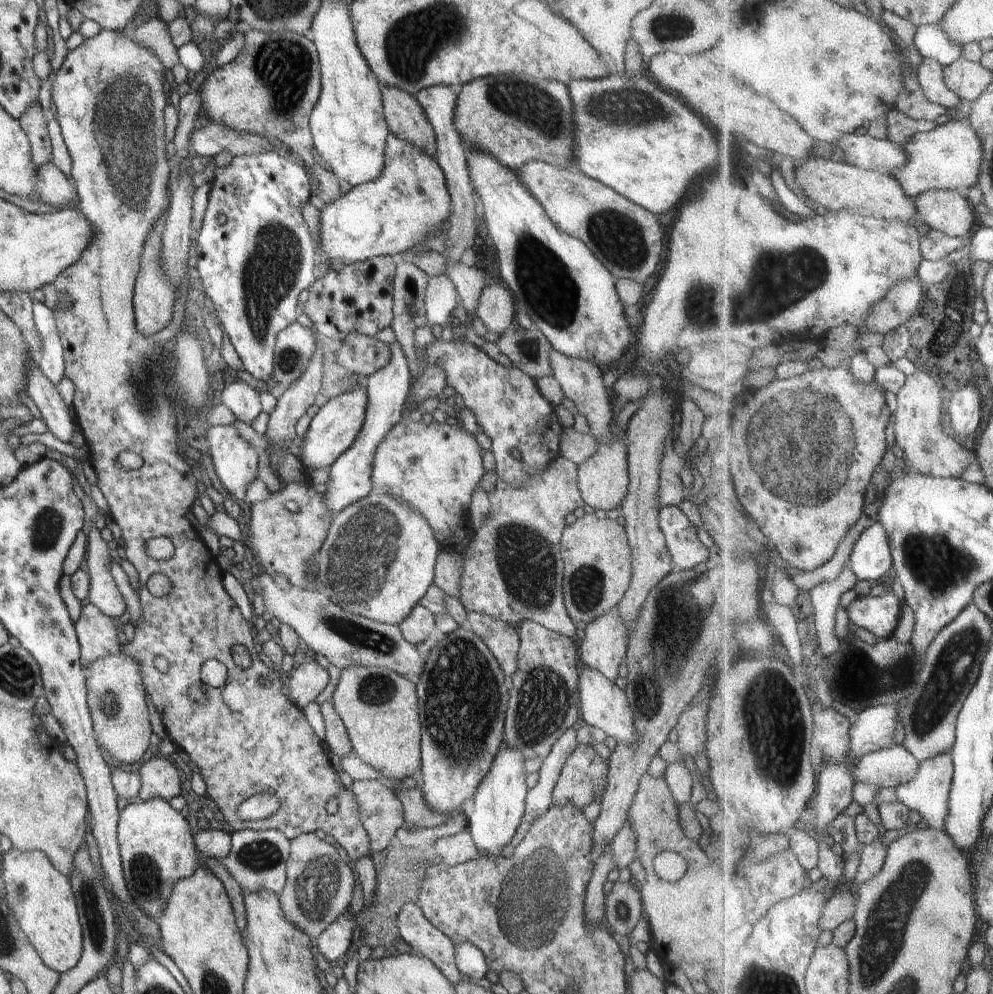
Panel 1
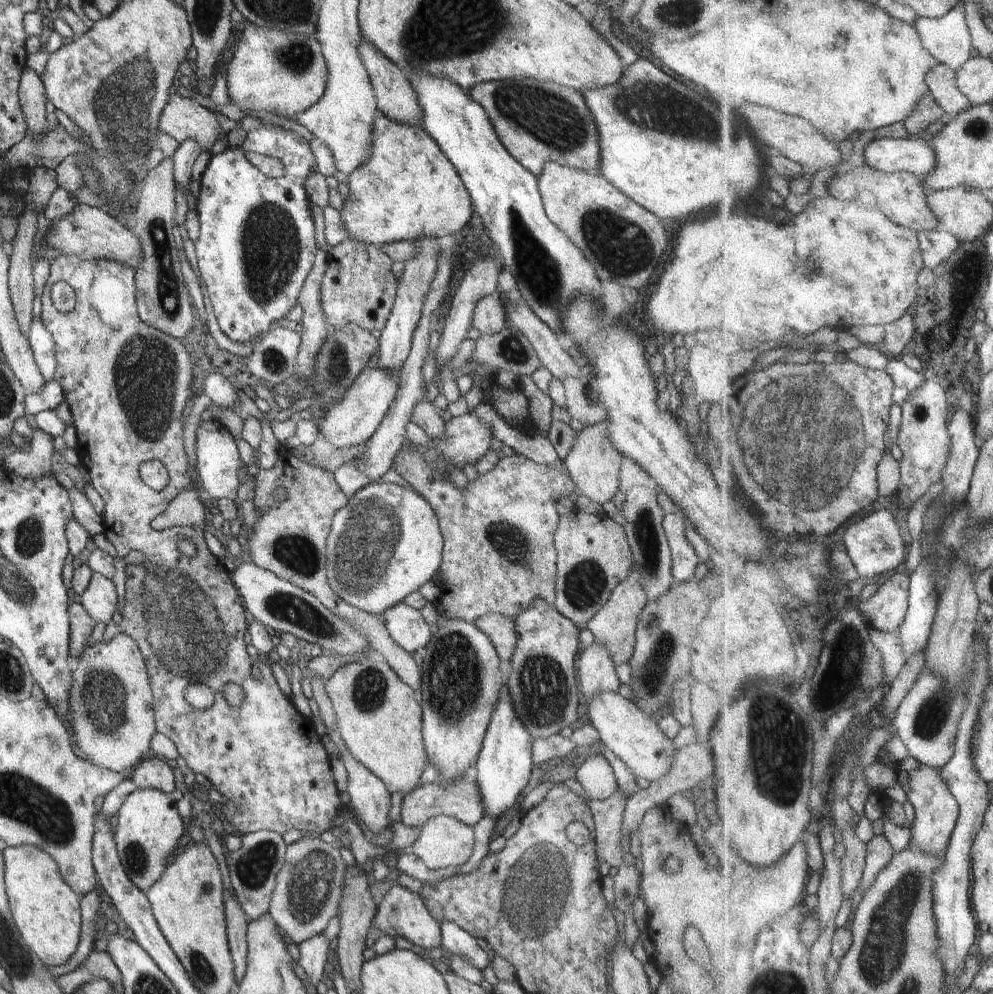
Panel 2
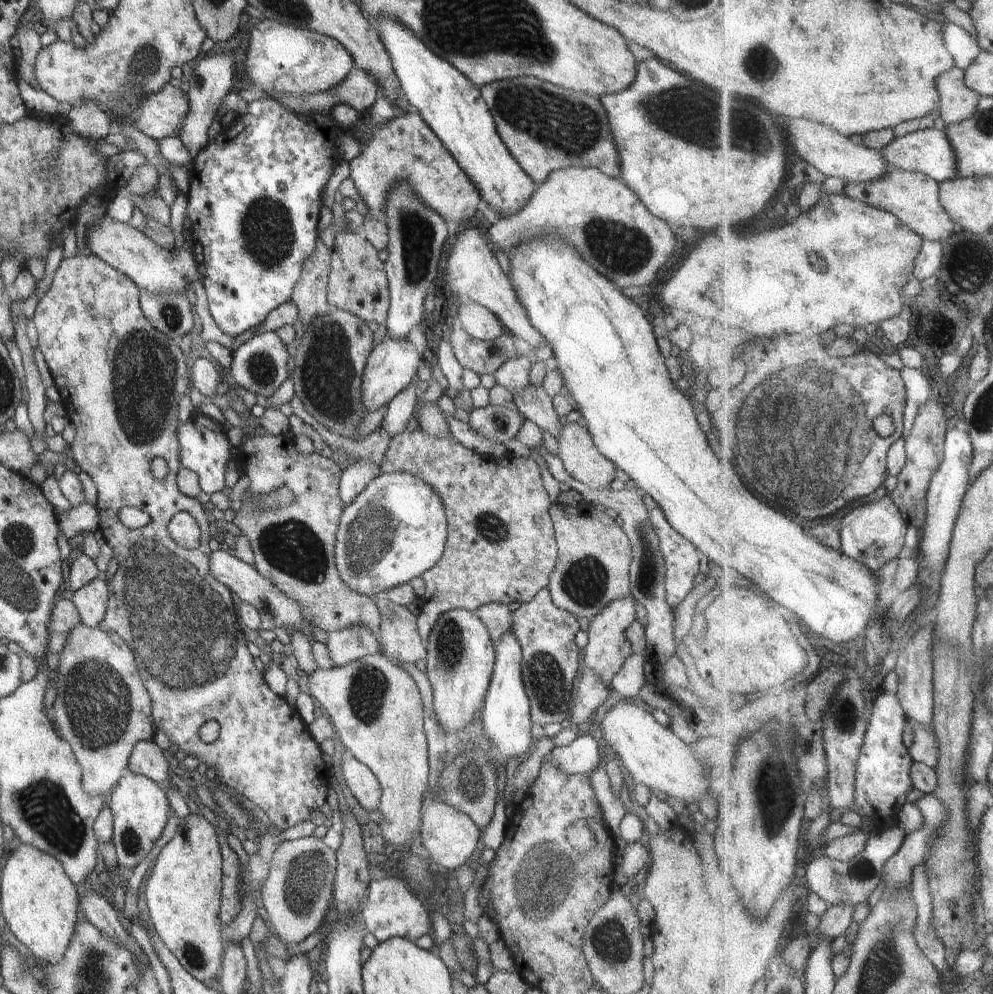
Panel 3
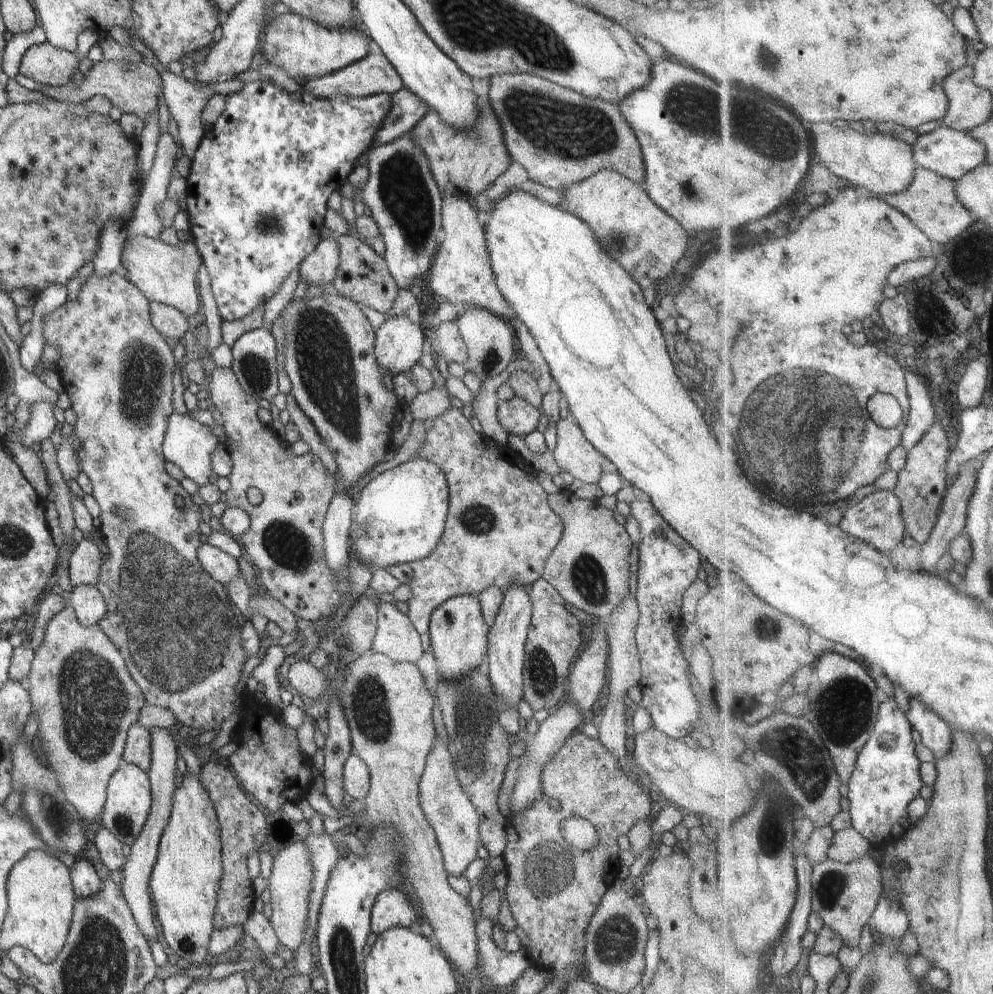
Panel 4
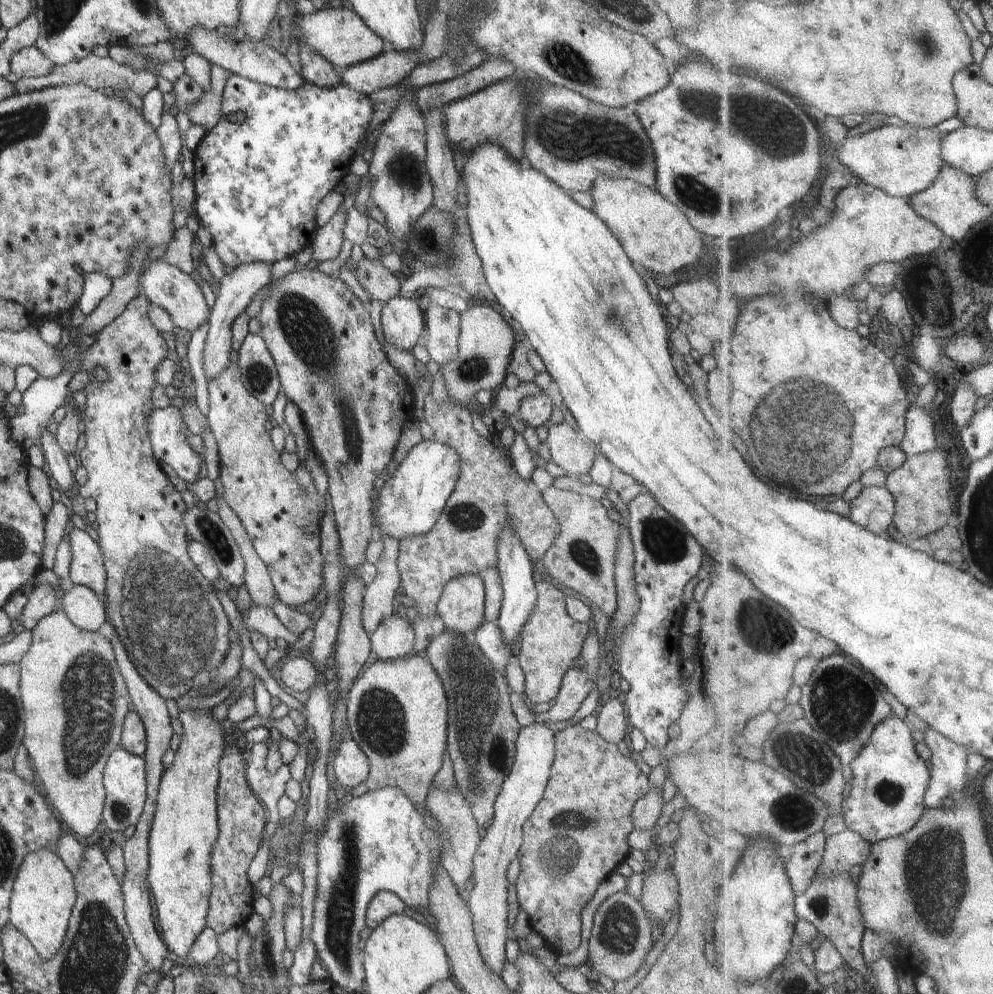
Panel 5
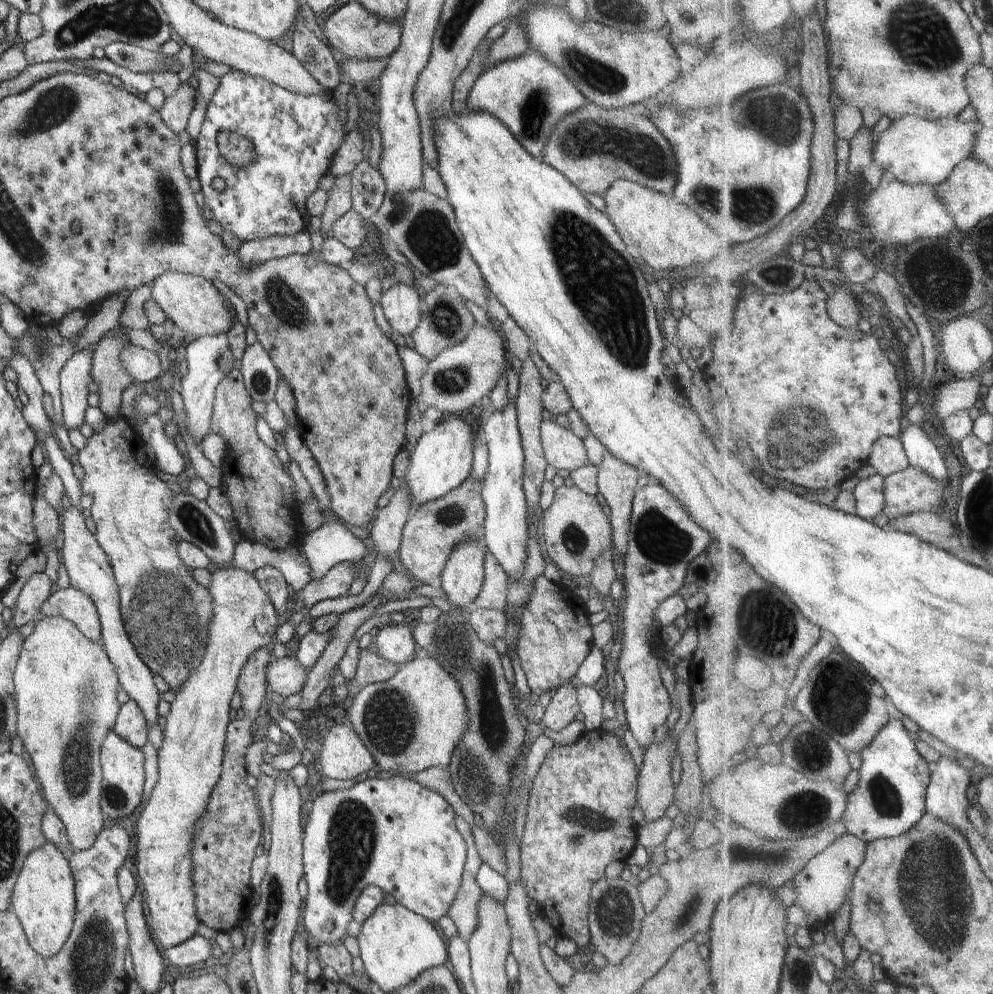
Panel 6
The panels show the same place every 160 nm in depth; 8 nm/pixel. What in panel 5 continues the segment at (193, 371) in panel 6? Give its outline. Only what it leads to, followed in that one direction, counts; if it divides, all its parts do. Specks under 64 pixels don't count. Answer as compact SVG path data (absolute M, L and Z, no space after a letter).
M248 262L248 264L240 264L232 270L232 274L226 274L220 280L220 292L216 298L216 304L211 309L208 318L208 336L203 352L202 369L206 374L207 380L214 380L216 376L220 376L226 366L230 364L230 351L232 349L232 324L234 320L241 316L253 298L260 292L262 288L271 284L272 280L272 264L266 262Z

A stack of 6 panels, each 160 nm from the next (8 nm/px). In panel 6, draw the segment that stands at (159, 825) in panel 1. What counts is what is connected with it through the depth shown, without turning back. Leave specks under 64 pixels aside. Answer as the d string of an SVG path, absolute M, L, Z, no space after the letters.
M112 730L103 740L99 759L103 770L100 799L102 812L105 817L112 818L114 822L121 818L128 818L141 804L144 786L144 754Z

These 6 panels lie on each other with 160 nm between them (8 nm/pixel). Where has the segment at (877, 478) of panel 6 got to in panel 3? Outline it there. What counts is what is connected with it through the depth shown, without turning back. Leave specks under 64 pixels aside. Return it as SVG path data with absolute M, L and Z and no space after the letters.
M890 494L878 503L858 507L838 525L842 538L842 551L853 559L862 561L872 572L882 570L888 562L907 552L906 534L908 522L904 520L900 506Z

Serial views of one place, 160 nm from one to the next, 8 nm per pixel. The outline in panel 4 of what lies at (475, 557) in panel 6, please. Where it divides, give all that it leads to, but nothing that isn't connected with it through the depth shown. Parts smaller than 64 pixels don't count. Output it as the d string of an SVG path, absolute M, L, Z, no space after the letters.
M462 594L440 604L440 607L432 612L429 630L432 652L436 659L440 680L454 682L454 680L466 678L472 674L474 668L478 668L482 664L488 647L489 628L484 623L478 596Z

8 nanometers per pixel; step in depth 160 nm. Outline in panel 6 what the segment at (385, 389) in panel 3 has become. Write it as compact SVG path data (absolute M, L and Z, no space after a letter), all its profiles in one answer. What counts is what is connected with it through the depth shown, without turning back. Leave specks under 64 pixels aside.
M413 282L394 284L379 302L394 332L412 334L421 321L421 299Z

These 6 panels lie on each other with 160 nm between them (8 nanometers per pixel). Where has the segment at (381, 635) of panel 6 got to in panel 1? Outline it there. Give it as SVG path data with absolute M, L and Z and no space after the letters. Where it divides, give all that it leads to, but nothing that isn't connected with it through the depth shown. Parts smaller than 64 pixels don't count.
M418 603L410 614L397 624L405 639L413 645L422 644L432 632L437 631L434 614Z

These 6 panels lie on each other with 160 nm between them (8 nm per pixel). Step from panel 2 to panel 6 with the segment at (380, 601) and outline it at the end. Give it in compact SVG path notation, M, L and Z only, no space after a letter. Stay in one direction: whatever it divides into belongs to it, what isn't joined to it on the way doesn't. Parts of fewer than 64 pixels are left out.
M444 416L436 430L424 433L409 454L405 476L407 492L414 505L425 505L446 496L459 487L472 470L472 439L474 430L460 416Z

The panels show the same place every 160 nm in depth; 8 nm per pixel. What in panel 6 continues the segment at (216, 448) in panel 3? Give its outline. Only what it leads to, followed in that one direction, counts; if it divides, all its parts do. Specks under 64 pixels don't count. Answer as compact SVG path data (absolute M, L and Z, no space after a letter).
M152 413L144 418L144 422L149 429L148 443L154 450L155 458L154 466L161 468L163 472L168 474L182 474L186 470L186 460L182 453L178 451L174 438L168 437L164 432L164 422L157 413Z

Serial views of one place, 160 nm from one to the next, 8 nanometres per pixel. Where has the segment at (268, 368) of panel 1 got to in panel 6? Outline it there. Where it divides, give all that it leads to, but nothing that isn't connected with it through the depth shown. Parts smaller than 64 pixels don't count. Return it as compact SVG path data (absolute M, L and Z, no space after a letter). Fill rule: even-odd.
M240 71L227 72L219 79L218 88L207 104L205 119L194 144L202 196L214 220L218 221L223 231L231 232L242 243L268 237L292 236L306 231L310 217L306 210L306 200L318 190L320 178L330 173L332 158L344 144L347 135L344 133L344 125L338 119L334 96L297 95L262 77L253 77ZM224 131L252 140L256 152L246 170L230 164L220 154L217 136ZM214 178L224 180L224 190L212 188Z

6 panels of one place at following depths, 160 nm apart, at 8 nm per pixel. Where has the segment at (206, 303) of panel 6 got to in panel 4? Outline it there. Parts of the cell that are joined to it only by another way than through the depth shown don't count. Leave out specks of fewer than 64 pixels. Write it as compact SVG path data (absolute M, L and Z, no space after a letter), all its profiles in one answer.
M136 235L123 240L123 247L120 250L120 254L121 266L126 269L129 280L132 281L132 284L136 285L136 288L142 294L146 295L146 298L150 302L156 301L170 305L177 311L180 311L186 318L200 312L200 293L196 274L198 273L200 264L202 264L202 260L194 243L184 242L180 247L164 243L160 239L154 240L147 236Z

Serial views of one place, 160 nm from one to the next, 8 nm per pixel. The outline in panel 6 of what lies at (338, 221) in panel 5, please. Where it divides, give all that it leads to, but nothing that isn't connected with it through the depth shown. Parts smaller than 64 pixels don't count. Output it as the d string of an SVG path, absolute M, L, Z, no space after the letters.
M346 174L336 177L336 184L331 191L327 192L328 200L321 216L322 238L332 238L332 225L353 208L351 199L351 175Z

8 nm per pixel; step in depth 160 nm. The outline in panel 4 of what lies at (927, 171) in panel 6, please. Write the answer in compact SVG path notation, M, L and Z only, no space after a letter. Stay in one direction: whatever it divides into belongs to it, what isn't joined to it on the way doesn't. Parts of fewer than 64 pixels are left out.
M816 123L810 127L815 137L817 160L823 161L834 175L879 197L900 194L910 188L917 172L912 144L881 131L867 135L848 126L838 128L831 123Z

